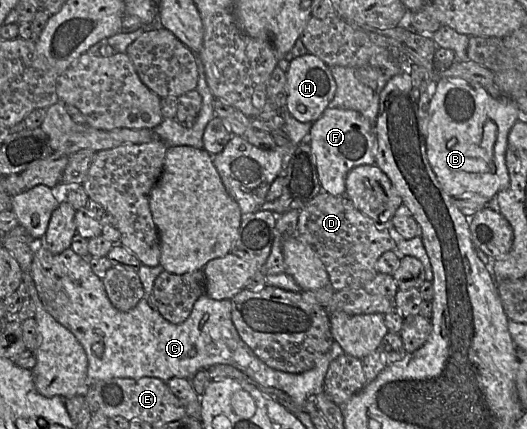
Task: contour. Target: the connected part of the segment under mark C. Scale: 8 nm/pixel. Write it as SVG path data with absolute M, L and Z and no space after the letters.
M34 240L28 245L34 252L30 274L44 309L58 323L72 332L85 350L88 361L87 386L112 378L154 377L167 382L175 377L191 378L200 370L208 370L217 364L226 364L242 371L262 386L285 392L296 404L304 405L308 398L314 398L324 392L324 380L330 362L344 354L340 345L334 341L323 359L311 370L294 374L272 369L264 364L240 338L232 321L231 300L214 300L203 294L195 302L186 321L178 325L164 319L158 310L153 310L148 305L147 299L144 298L132 310L121 312L110 302L103 281L93 272L88 257L77 255L71 247L60 254L53 254L44 246L43 240Z

